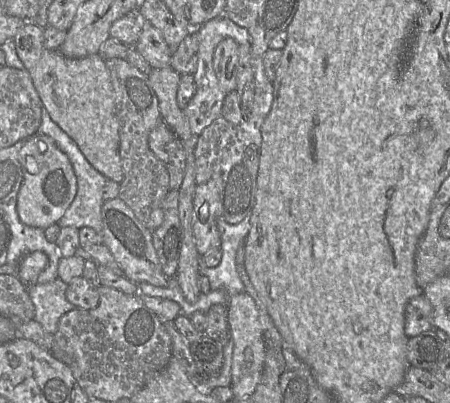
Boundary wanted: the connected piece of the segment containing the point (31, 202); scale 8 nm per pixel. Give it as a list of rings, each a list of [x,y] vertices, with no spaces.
[[[34,134],[19,151],[24,179],[17,197],[16,210],[22,223],[46,229],[57,223],[70,207],[77,193],[77,178],[68,156],[47,135]]]

